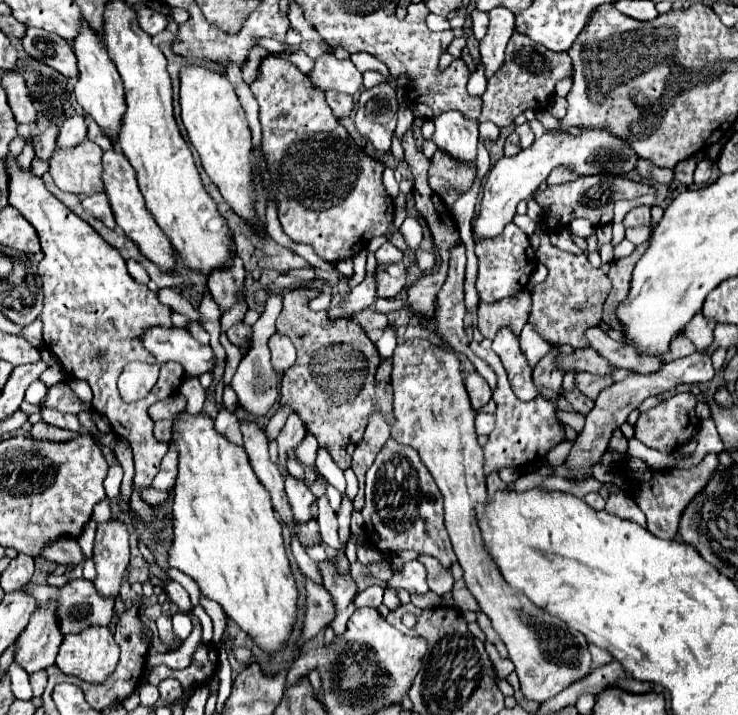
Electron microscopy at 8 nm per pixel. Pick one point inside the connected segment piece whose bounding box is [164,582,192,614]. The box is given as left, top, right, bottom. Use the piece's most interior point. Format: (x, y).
(178, 595)

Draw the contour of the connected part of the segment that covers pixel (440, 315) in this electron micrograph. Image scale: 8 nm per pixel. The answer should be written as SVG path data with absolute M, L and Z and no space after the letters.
M460 240L454 248L450 248L448 276L446 276L446 282L444 282L442 290L438 292L438 312L436 312L436 316L434 316L434 318L436 318L436 324L438 324L438 334L448 342L448 346L450 346L452 352L464 354L464 356L474 364L474 368L478 370L478 374L482 374L482 376L488 380L490 388L496 390L496 382L498 382L496 372L490 370L490 366L488 366L484 360L480 360L480 358L470 350L470 346L468 346L468 336L466 336L466 332L464 332L464 322L462 322L462 318L464 318L464 314L466 314L466 308L464 308L464 268L466 268L466 246L464 246L464 242Z

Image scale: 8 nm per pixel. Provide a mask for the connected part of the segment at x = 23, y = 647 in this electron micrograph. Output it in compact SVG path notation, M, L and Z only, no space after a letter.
M36 610L30 618L30 626L26 626L16 640L14 662L28 674L46 670L54 664L60 644L62 632L54 622L54 610Z

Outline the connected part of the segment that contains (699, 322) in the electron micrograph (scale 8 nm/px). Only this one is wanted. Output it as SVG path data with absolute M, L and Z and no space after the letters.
M698 312L698 314L692 318L690 326L684 328L684 334L696 344L698 350L704 350L704 348L708 348L708 346L712 344L712 340L714 340L714 334L712 334L714 326L716 326L716 322L704 318L704 314Z

